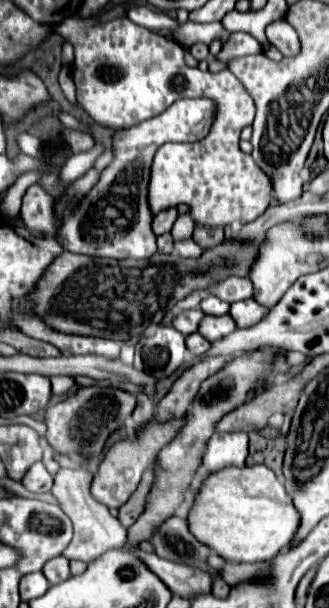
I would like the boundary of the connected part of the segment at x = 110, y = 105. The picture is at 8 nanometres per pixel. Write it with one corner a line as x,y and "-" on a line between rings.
68,18
56,26
56,32
62,34
64,40
72,42
76,48
76,60
72,66
72,78
76,82
76,100
80,106
84,106
90,118
94,118
98,124
116,128
116,130
130,128
148,118
162,114
162,110
166,110
178,98
208,96
218,102
218,116
212,126
212,132
206,138
187,145
168,142
156,150
150,168
148,186
148,202
153,215
173,204
182,203
190,206
192,220
204,226
228,226
234,220
238,222
256,220
270,206
272,192
270,192
270,180
266,180
264,172
254,164
252,156
240,152
238,148
240,130
252,124
254,120
254,102
250,100
250,94
242,88
242,84
238,84
238,78
230,70
224,70
224,78
212,78
210,72
202,72
198,68
186,66
182,46
164,46
162,50
158,50
160,62
110,62
110,34
92,36
88,32
84,36
82,32
82,42
80,42
78,30
88,30
88,22
96,22
96,18

